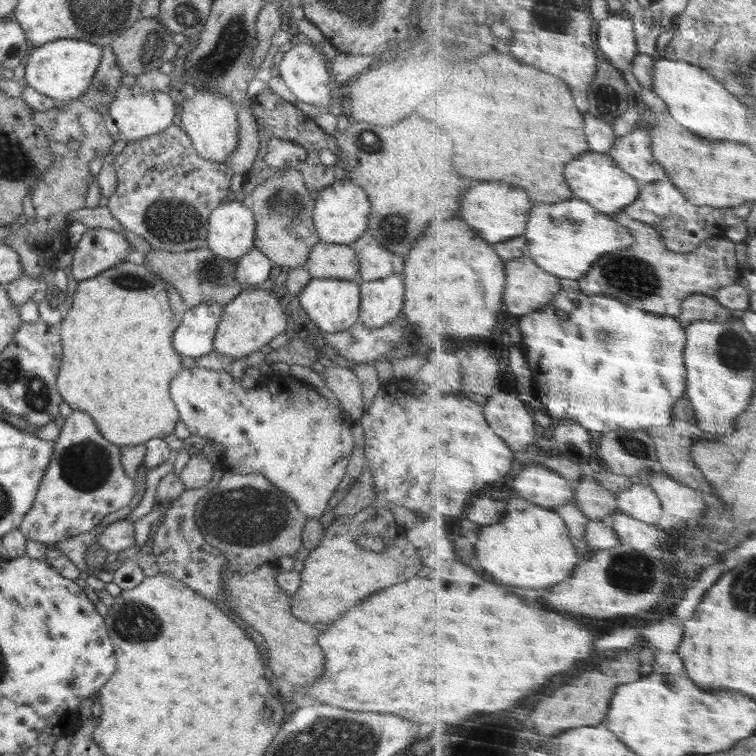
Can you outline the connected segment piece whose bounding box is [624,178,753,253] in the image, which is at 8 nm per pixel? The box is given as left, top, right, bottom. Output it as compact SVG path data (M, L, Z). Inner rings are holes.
M670 178L649 184L641 192L637 202L624 210L627 214L630 212L636 220L642 220L642 222L660 229L666 246L670 250L680 253L694 252L708 239L726 237L725 232L728 232L730 228L746 224L747 218L751 215L752 211L753 208L750 203L726 208L694 204Z

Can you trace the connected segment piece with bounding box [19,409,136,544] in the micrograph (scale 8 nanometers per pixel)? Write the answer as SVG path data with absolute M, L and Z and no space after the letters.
M73 409L65 417L46 474L19 530L26 540L44 544L62 542L92 531L104 516L128 508L136 493L135 481L126 476L120 464L121 447L106 440L85 411Z

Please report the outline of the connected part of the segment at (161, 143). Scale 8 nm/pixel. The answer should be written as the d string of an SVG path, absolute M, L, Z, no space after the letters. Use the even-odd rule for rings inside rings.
M173 123L163 132L142 140L128 141L122 152L114 157L113 167L117 176L116 192L109 196L106 206L126 230L144 238L155 250L188 252L208 246L210 213L231 198L229 194L234 172L228 165L202 158L191 138Z

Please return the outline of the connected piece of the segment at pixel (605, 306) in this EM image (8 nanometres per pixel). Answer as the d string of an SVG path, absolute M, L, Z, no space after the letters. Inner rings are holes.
M563 290L558 293L552 304L541 308L530 314L522 316L522 332L526 346L523 345L526 360L529 363L533 380L538 388L538 400L547 406L547 412L556 423L562 421L578 422L584 428L591 430L595 435L608 434L612 430L628 428L630 430L655 429L668 426L674 420L674 409L679 400L686 396L689 387L689 368L686 366L686 347L689 343L687 328L675 316L656 314L648 312L646 309L636 308L632 304L624 304L614 296L588 296L584 292L572 292L572 290Z

